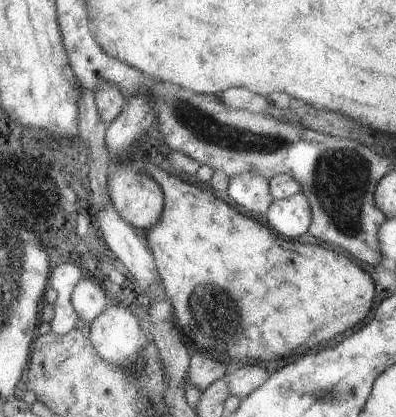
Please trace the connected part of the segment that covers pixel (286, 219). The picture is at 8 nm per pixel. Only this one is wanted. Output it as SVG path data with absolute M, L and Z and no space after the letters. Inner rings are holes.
M298 191L287 198L273 199L263 215L278 235L292 240L306 233L311 220L311 207L306 196Z

